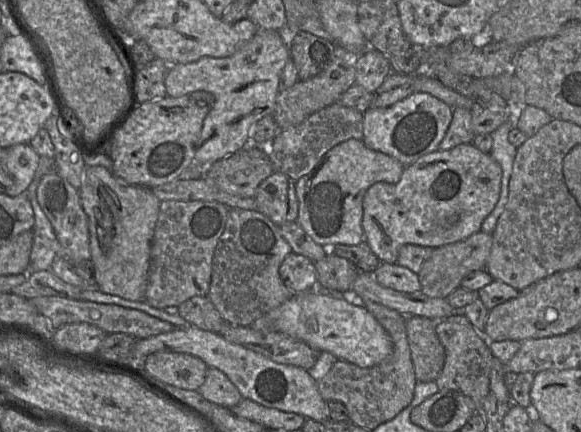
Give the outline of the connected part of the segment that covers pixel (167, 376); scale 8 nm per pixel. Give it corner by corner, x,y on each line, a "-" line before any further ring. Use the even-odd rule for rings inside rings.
162,351
148,355
141,367
165,384
195,391
204,383
208,369
204,361
190,354

